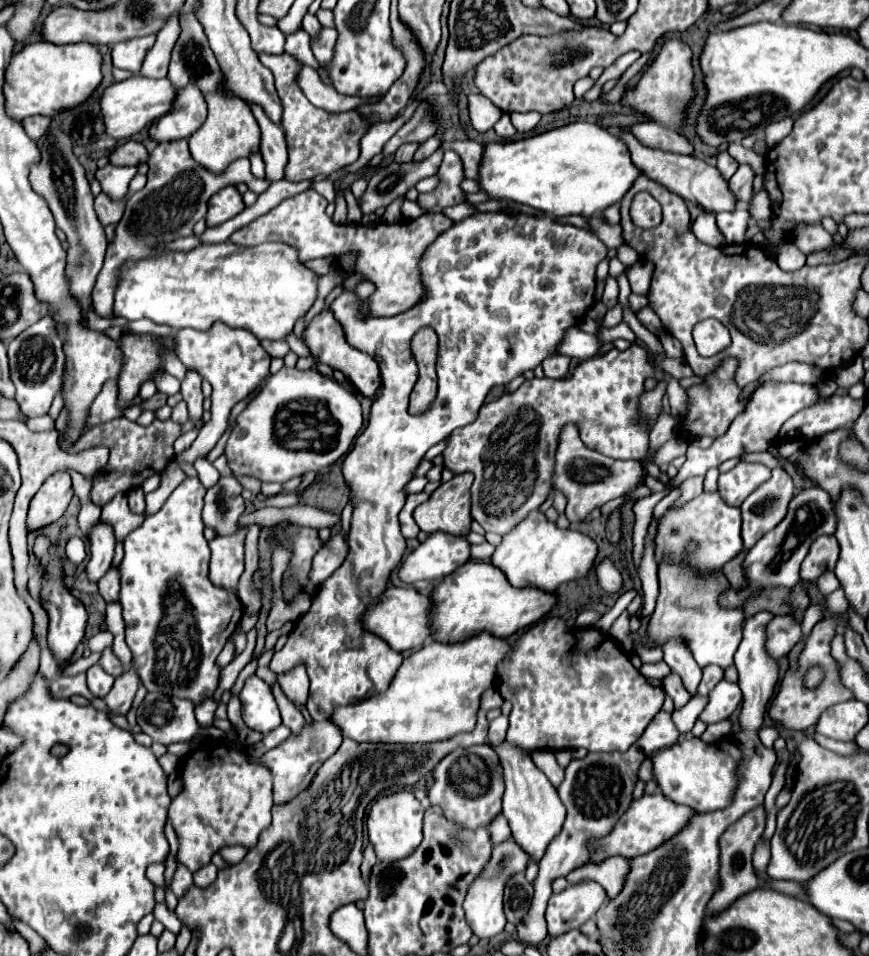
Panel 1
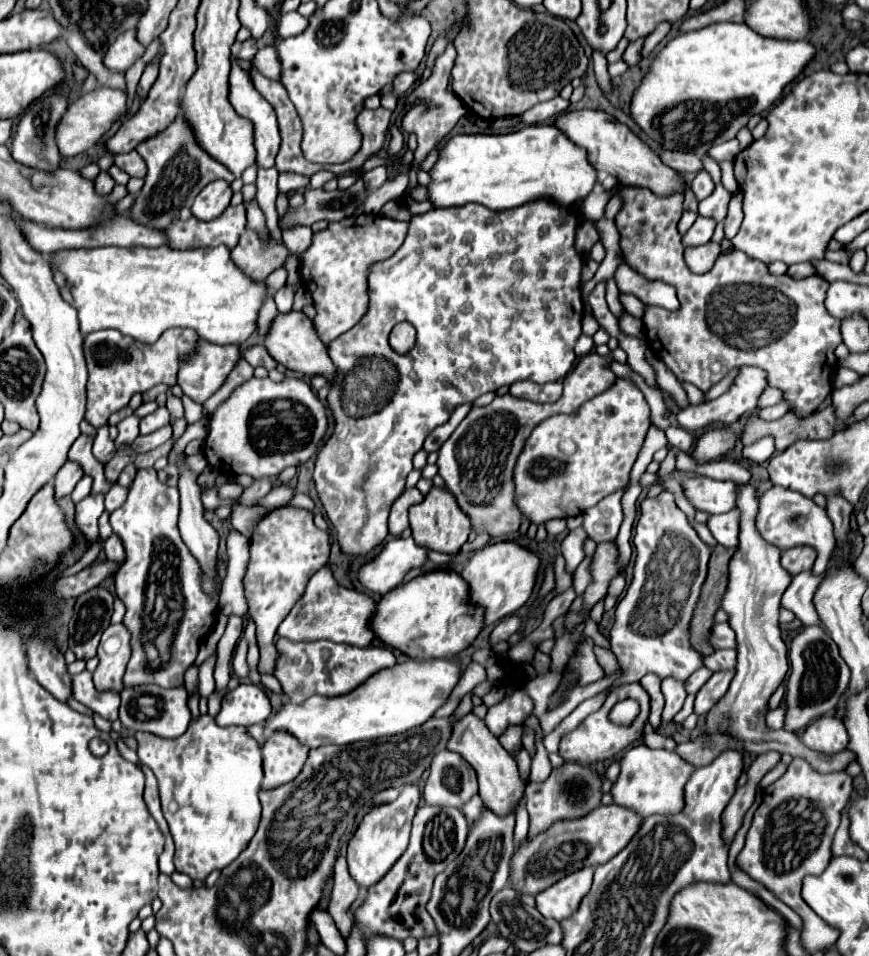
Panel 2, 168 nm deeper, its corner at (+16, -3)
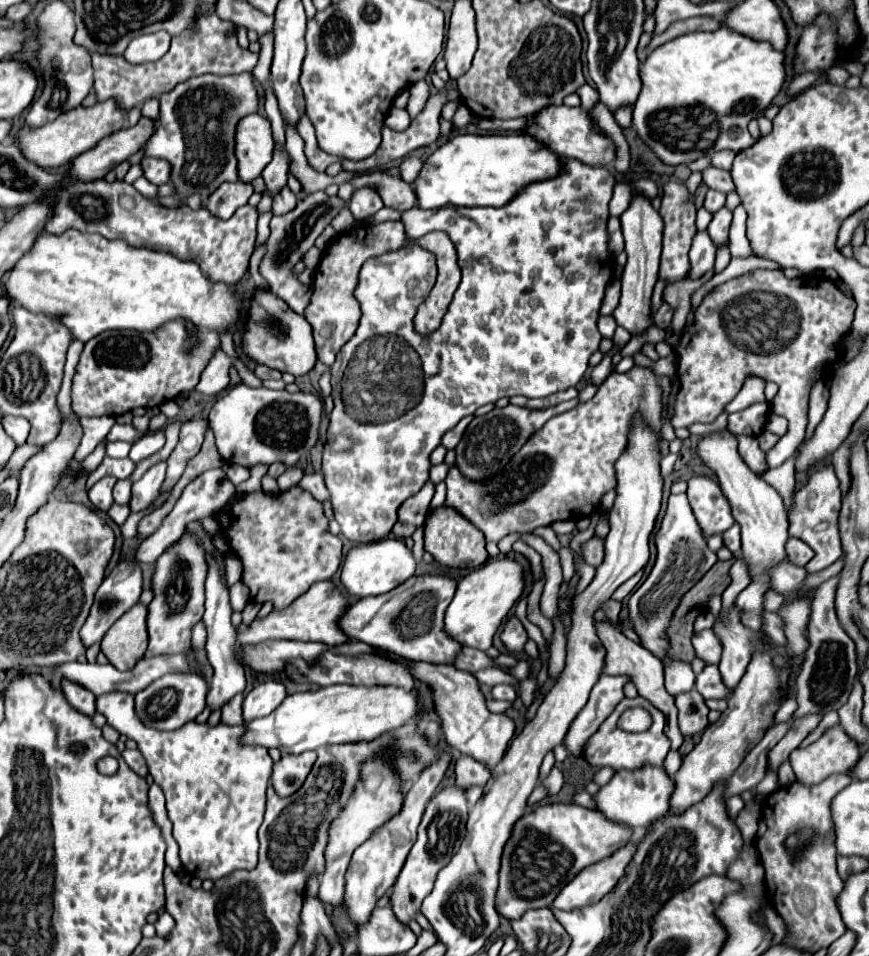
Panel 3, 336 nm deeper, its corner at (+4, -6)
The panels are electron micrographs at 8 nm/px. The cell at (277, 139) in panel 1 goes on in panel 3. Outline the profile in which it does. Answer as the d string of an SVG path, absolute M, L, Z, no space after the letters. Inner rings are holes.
M286 185L286 187L282 187L276 195L274 195L274 199L272 199L272 213L274 215L284 215L284 213L288 213L288 211L292 211L294 207L296 207L296 195L290 191L290 187Z

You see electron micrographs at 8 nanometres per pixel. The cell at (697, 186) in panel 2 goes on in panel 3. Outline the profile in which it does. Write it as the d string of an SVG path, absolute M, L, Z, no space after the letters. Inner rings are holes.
M708 189L706 199L704 199L704 207L706 207L710 213L716 213L718 209L724 207L724 201L726 201L726 193L722 193L722 191L714 191L714 189Z

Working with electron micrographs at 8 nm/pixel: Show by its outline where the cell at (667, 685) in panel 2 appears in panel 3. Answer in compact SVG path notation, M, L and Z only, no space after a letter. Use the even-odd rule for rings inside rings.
M692 689L690 693L676 695L676 707L682 735L694 735L708 727L708 707L698 691Z

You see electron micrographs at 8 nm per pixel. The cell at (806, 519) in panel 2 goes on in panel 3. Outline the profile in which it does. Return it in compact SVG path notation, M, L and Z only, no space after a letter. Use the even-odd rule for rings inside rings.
M832 465L810 475L808 483L800 487L798 491L794 491L792 495L792 505L788 507L788 523L790 523L788 531L790 531L790 537L802 539L816 551L816 557L808 565L810 571L822 571L830 567L834 561L838 561L842 555L842 543L838 533L840 503L842 503L842 495L840 495L838 479Z

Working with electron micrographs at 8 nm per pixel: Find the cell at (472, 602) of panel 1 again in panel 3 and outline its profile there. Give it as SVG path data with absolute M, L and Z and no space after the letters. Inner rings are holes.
M418 575L404 581L390 593L364 597L348 607L340 625L350 639L364 641L378 649L388 649L402 659L424 661L424 663L444 663L454 665L462 647L444 631L444 615L448 603L456 595L458 583L444 575Z

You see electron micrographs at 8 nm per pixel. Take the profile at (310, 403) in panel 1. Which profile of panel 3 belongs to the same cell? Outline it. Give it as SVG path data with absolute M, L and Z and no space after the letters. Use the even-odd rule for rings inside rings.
M240 383L212 405L208 423L216 435L216 447L222 459L244 467L272 463L294 467L316 445L322 413L322 401L314 393L288 393L286 389L272 391L266 387L252 389Z

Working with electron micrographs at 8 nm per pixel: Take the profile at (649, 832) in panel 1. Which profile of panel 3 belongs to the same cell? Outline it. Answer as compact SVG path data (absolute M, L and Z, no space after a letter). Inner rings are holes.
M540 805L534 811L526 813L512 831L510 841L504 847L502 853L502 869L500 869L500 887L498 887L498 897L496 897L496 909L500 915L504 915L506 919L518 919L524 911L528 909L540 909L540 907L548 907L554 897L562 891L562 887L566 883L570 883L574 879L576 873L580 873L584 867L614 855L620 847L624 847L624 843L628 843L628 839L632 837L632 827L622 827L612 823L610 819L606 819L606 815L602 815L600 811L592 811L580 805Z

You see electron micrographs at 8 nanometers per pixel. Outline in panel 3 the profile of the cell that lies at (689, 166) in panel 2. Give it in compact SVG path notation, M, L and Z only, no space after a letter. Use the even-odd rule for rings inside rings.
M708 167L702 171L702 181L710 187L710 189L718 189L722 193L728 193L734 189L732 177L728 175L728 171L718 169L718 167Z

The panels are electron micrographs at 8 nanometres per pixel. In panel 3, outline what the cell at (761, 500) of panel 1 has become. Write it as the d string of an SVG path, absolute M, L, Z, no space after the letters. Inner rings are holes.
M734 523L728 531L724 531L722 539L724 539L724 545L726 545L732 553L738 553L738 551L740 551L740 525Z

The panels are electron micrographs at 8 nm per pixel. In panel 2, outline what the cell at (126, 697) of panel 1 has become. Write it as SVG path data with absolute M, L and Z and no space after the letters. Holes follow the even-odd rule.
M110 624L100 640L100 664L94 670L94 684L100 690L122 690L122 676L130 660L130 632L120 624Z

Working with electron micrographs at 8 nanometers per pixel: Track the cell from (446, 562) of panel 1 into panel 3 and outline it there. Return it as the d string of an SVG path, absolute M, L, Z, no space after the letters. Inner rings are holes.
M394 537L350 549L342 567L344 589L356 597L384 595L414 575L416 575L416 559L412 555L412 549L408 549L402 539L394 539Z

